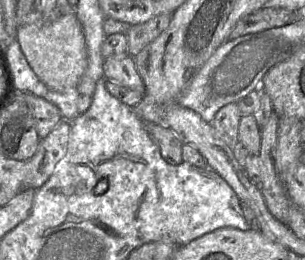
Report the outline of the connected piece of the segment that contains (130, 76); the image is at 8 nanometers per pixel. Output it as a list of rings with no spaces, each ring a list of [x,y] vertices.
[[[128,54],[104,59],[103,75],[106,80],[144,93],[144,83],[137,71],[134,58]]]

